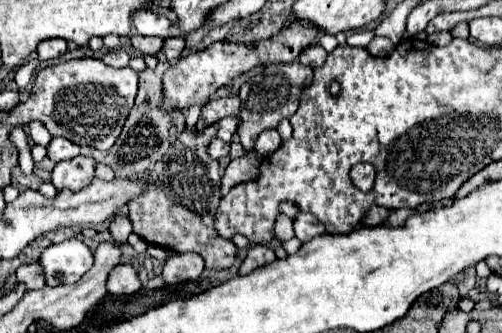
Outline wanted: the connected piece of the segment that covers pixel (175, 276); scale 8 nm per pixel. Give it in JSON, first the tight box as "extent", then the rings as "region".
{"extent":[162,253,204,285],"region":[[[172,253],[162,269],[162,277],[166,285],[176,285],[184,281],[196,281],[204,271],[204,263],[200,255],[194,253]]]}

